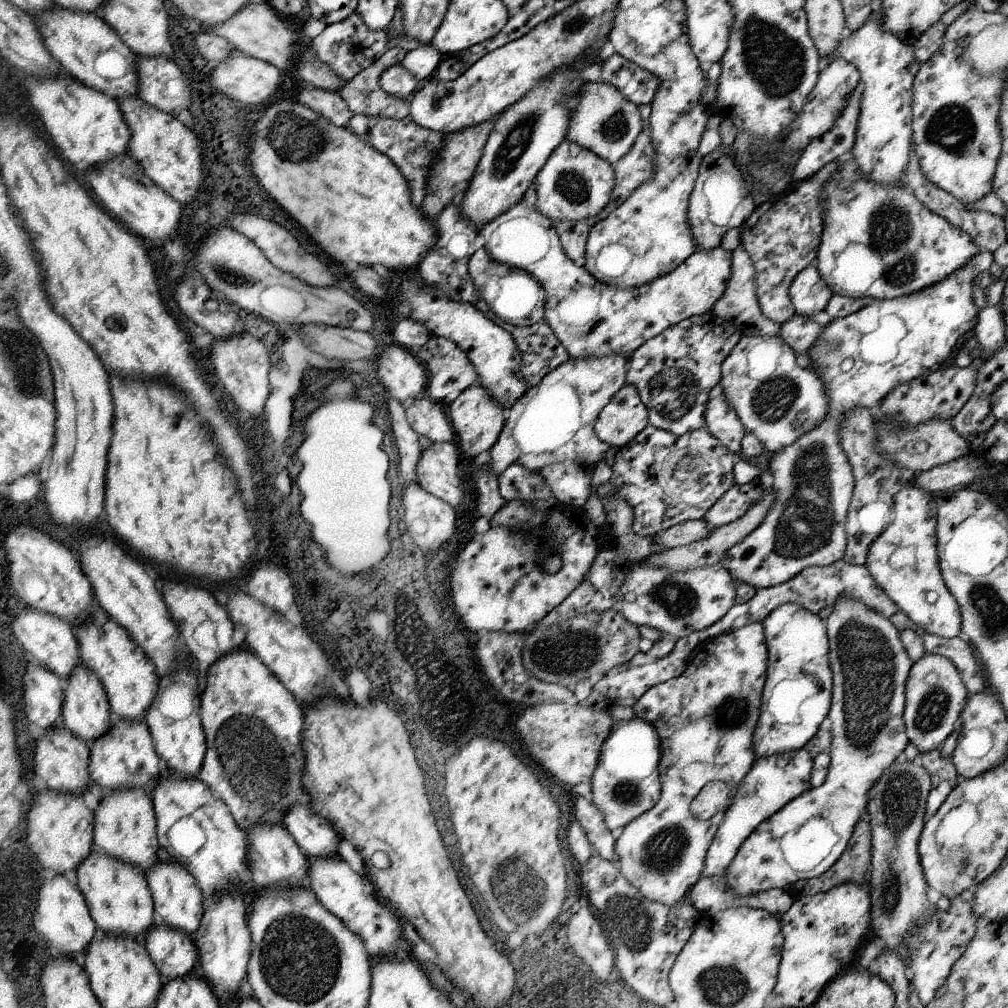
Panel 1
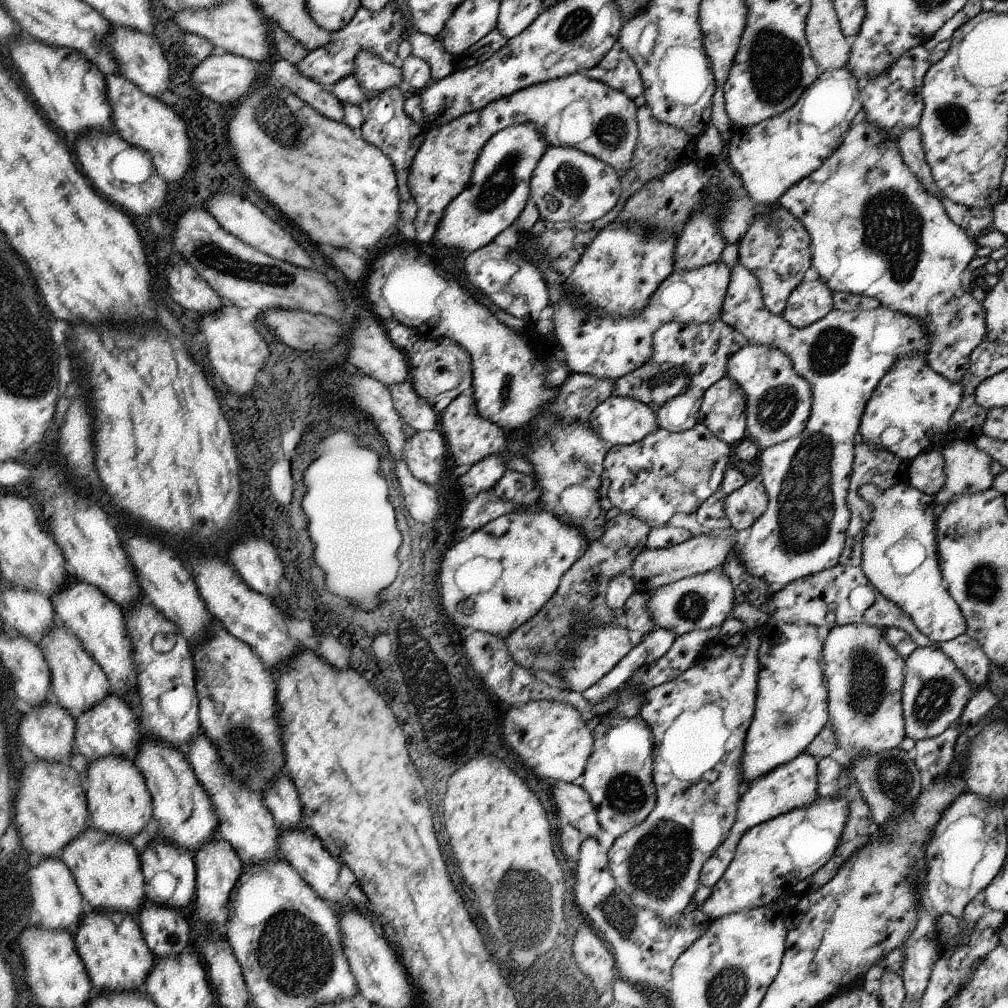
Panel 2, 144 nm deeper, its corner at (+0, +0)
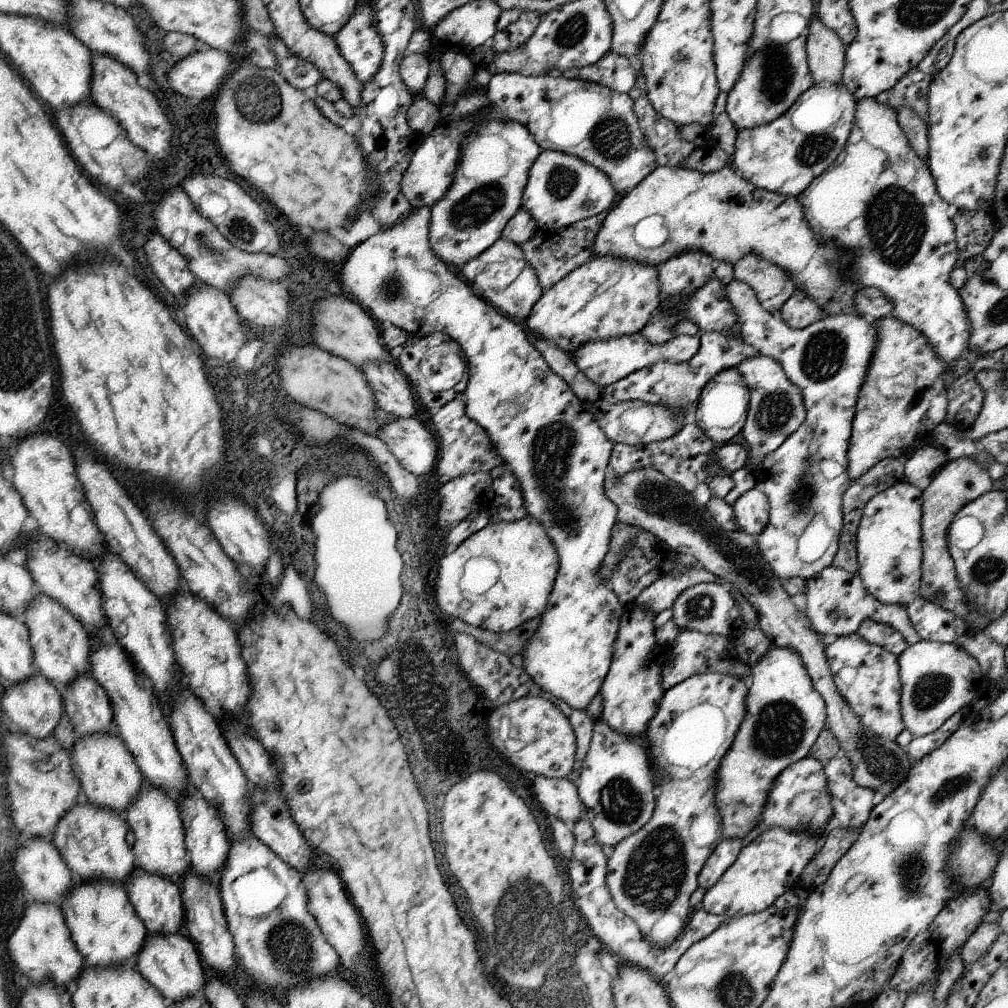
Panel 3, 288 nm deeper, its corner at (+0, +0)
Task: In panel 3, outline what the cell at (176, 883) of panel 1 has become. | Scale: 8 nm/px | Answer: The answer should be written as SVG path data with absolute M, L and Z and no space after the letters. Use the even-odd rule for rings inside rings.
M143 782L141 792L129 804L127 812L123 812L123 818L127 820L127 826L135 836L135 844L131 850L135 856L137 872L159 874L165 878L173 878L177 882L181 876L189 872L191 860L185 848L185 830L183 830L181 812L179 812L177 802L163 788L155 788Z

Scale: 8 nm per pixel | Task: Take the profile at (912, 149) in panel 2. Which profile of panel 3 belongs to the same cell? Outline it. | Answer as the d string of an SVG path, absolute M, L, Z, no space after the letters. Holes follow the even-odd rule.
M901 106L897 108L897 126L901 128L909 148L917 154L917 158L927 162L927 152L929 152L927 124L923 124L923 120L909 106Z

